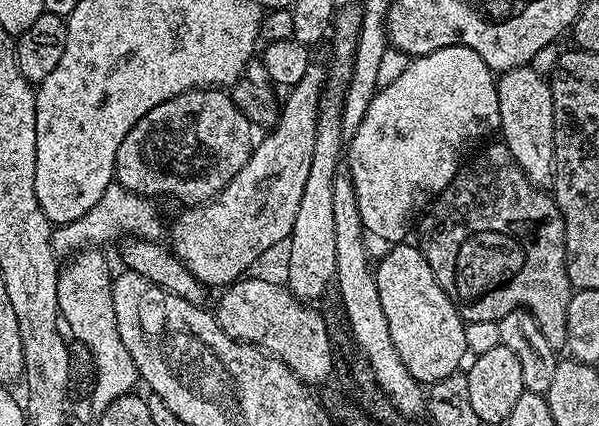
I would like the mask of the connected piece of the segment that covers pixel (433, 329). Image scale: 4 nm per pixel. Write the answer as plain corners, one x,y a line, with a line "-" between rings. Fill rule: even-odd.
397,242
381,261
376,261
375,275
379,286
379,303
383,305
383,314
387,314
387,326
391,330
391,342
395,342
395,350
399,350
399,358
403,358
403,366
423,386
438,384
443,378
462,367
461,359
467,356
466,321
457,313
457,307
451,302
449,295
439,286
427,258
420,247
409,245
409,242

